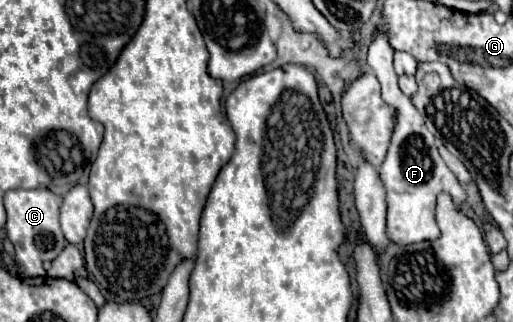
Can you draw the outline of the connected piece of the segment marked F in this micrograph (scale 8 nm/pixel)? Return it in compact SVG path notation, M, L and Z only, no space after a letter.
M380 30L370 42L368 66L382 84L382 100L388 102L388 106L392 106L396 112L396 128L392 132L386 160L382 162L378 174L386 188L386 202L388 202L386 232L394 244L408 246L422 240L436 240L440 236L440 230L434 220L434 206L436 206L438 192L452 194L452 198L462 210L466 210L468 204L466 204L464 188L440 158L438 148L434 144L434 136L428 132L420 112L414 108L410 98L400 92L398 78L392 66L392 54L394 50L388 44L386 34Z

